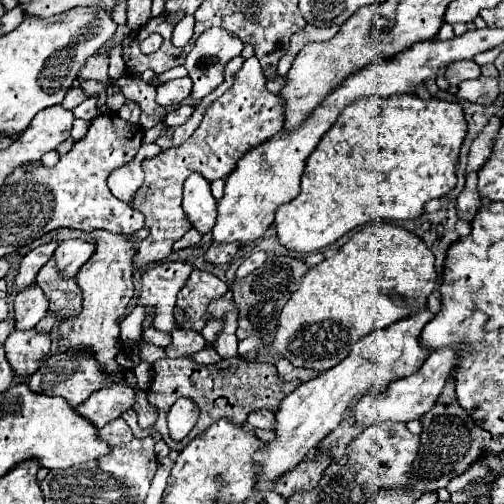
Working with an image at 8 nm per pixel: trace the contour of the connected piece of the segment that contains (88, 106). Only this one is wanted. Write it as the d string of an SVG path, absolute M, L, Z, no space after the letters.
M93 96L85 100L82 104L77 106L73 113L76 118L91 121L97 115L97 100L98 97Z

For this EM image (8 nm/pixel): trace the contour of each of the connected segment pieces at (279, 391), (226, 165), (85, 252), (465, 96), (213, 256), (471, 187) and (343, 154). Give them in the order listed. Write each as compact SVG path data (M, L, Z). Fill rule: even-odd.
M166 358L166 360L156 360L152 364L154 376L148 388L148 402L152 406L156 406L158 410L158 420L154 424L154 428L162 434L162 440L172 448L172 450L182 450L188 442L190 436L198 436L202 434L212 422L216 422L218 418L226 418L230 422L234 422L236 426L242 426L248 418L250 412L266 408L270 412L276 412L280 402L296 388L294 382L284 382L276 376L276 366L272 364L250 364L250 362L230 362L228 368L208 368L208 366L198 366L196 362L188 360L188 358ZM178 398L190 398L198 404L200 408L200 418L198 424L194 426L194 430L182 440L182 442L174 442L168 436L166 430L166 414L172 408L172 404Z
M256 56L248 58L242 70L236 74L234 86L206 108L200 126L186 142L180 144L180 148L176 146L162 150L156 158L142 162L146 178L144 184L134 194L134 198L130 200L130 206L144 214L144 226L150 230L150 234L136 248L134 256L136 268L164 260L172 252L172 244L190 230L190 222L183 211L182 200L184 180L192 172L202 174L208 182L226 178L246 152L270 140L274 134L282 130L284 124L282 102L276 100L276 94L266 90L264 82L266 78L262 74L258 58Z
M66 240L62 242L56 252L56 268L62 278L76 278L78 270L88 262L88 258L94 254L96 246L92 242L84 240Z
M474 78L474 80L464 80L458 86L460 100L468 100L474 104L492 104L498 98L498 80L496 78Z
M212 242L204 254L204 260L210 264L228 264L238 252L238 244L216 244Z
M472 172L472 174L466 178L464 190L462 190L460 196L456 198L458 220L470 222L470 220L474 218L474 214L478 212L478 208L480 208L480 194L478 194L478 188L476 188L476 178L478 178L478 172Z
M394 94L388 98L368 96L356 100L344 108L306 160L302 192L292 202L278 206L274 226L280 244L288 250L306 254L330 246L346 232L370 222L418 218L428 200L442 198L456 186L456 162L464 136L466 120L462 104L438 98L422 100L414 94Z

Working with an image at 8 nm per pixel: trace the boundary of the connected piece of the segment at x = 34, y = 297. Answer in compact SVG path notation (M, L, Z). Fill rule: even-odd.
M28 286L26 290L18 292L14 298L14 328L16 330L30 330L34 328L46 314L46 296L38 286Z

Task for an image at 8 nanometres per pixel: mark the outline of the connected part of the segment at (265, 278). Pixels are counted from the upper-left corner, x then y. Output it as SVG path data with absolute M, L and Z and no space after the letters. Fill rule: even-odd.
M272 254L268 258L266 266L254 270L254 274L250 274L246 278L236 278L230 284L230 290L234 294L234 304L238 308L238 330L236 330L238 340L244 340L248 336L258 336L266 344L270 344L274 340L272 336L274 336L274 330L278 328L280 310L290 300L294 290L298 290L300 278L302 278L302 274L306 274L306 270L308 270L308 266L296 258Z

